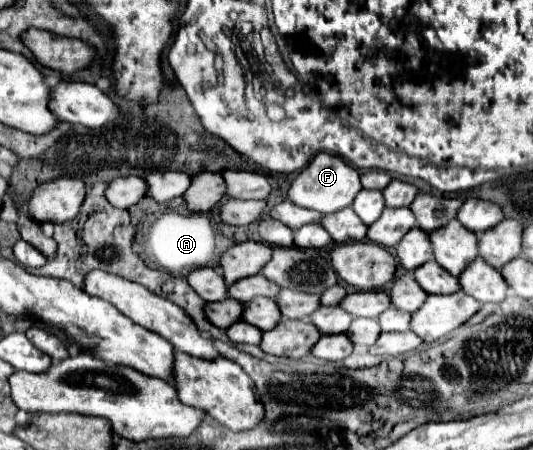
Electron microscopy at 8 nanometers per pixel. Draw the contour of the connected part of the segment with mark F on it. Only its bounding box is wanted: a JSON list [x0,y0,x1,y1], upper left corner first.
[288,153,362,215]

